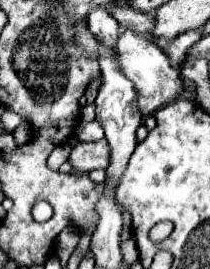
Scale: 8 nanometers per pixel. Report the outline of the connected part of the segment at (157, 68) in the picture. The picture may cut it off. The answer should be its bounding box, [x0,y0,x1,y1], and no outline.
[115,28,183,114]

